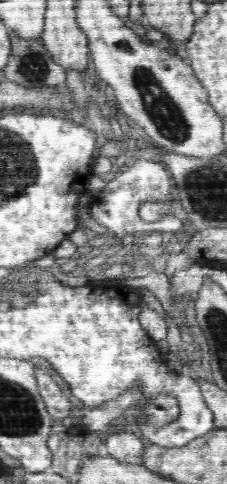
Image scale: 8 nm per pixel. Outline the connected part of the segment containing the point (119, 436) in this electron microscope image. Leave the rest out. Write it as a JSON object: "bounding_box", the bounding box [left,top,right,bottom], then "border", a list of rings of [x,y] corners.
{"bounding_box":[103,429,146,464],"border":[[[117,429],[107,432],[103,438],[108,455],[115,456],[124,463],[141,464],[141,452],[146,442],[140,440],[136,435],[124,429]]]}

